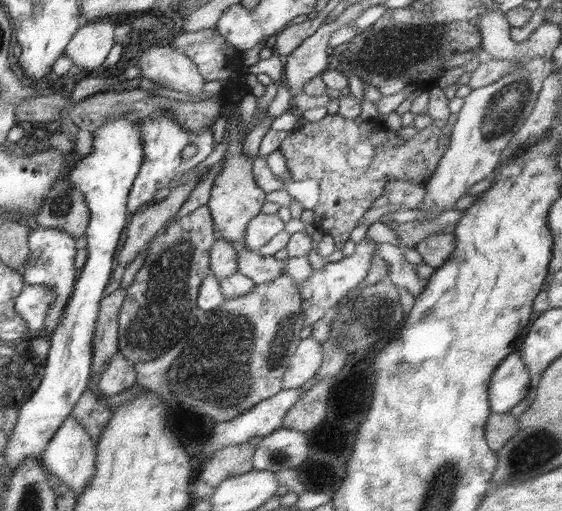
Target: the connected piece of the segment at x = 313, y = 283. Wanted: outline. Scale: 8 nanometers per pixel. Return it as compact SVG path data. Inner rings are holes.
M366 236L360 244L356 245L352 256L344 256L339 262L327 260L322 270L312 270L310 278L300 283L298 293L302 299L305 327L313 326L318 320L330 316L344 297L358 289L370 270L372 257L376 255L376 246L377 243Z

